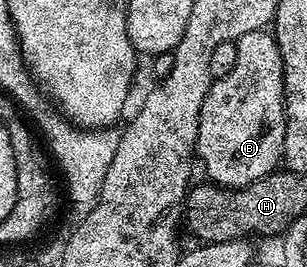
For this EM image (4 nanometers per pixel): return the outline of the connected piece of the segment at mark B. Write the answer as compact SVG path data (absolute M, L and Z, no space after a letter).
M266 29L248 31L248 35L240 35L236 43L236 67L232 67L228 75L211 80L204 107L200 107L196 157L200 165L206 168L210 176L207 178L215 185L233 191L275 172L284 151L285 121L284 71L280 47L273 32Z

